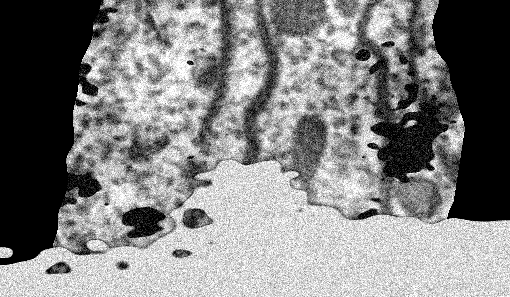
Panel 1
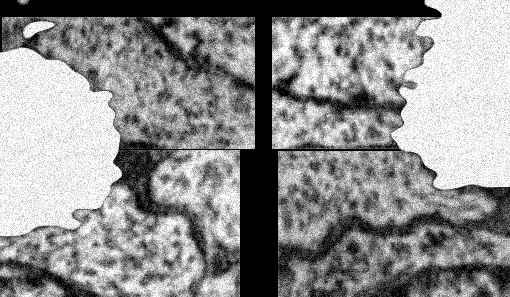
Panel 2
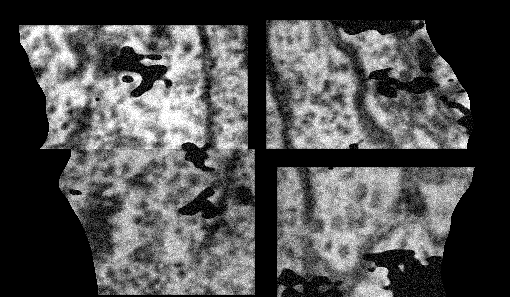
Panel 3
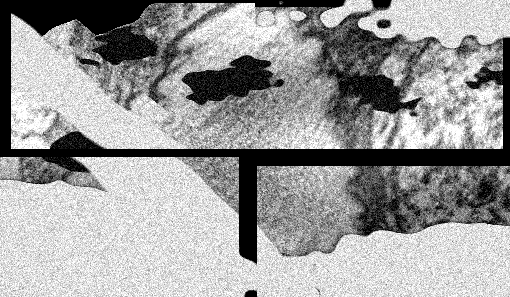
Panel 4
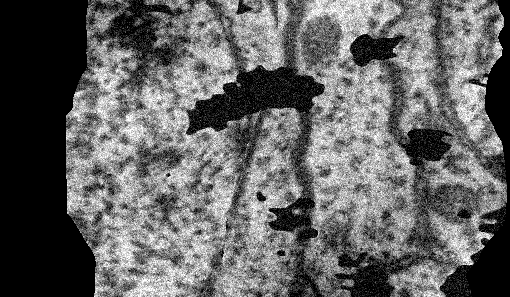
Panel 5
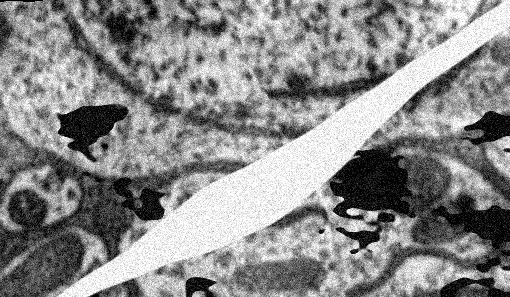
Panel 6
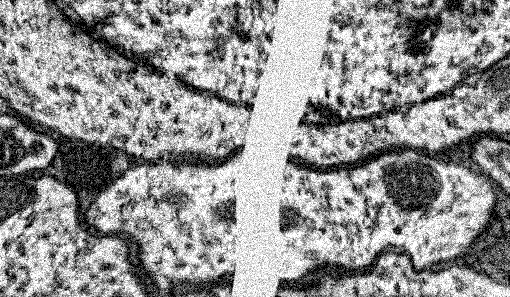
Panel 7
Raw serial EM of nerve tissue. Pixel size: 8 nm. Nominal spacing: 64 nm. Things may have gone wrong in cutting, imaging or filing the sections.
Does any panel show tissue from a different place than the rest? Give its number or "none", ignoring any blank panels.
4

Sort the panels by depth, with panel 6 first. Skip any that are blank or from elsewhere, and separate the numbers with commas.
6, 1, 7, 5, 2, 3

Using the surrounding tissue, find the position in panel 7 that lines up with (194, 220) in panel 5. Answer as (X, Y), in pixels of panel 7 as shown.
(219, 59)

